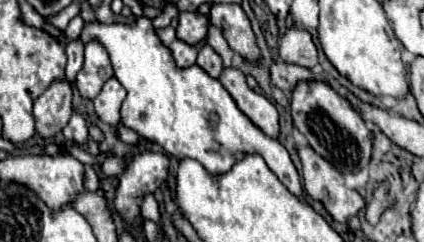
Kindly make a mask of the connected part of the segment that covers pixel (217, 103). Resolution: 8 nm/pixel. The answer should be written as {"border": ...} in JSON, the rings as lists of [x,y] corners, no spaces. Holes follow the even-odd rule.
{"border":[[[137,17],[135,25],[85,25],[81,33],[83,44],[99,41],[111,57],[115,77],[127,89],[127,99],[121,107],[121,121],[135,129],[149,141],[159,143],[165,153],[181,159],[199,161],[211,175],[227,173],[245,155],[261,155],[267,167],[277,179],[297,197],[303,195],[299,173],[287,153],[287,149],[273,137],[265,135],[245,113],[237,109],[223,85],[209,77],[199,65],[189,69],[177,69],[171,53],[159,43],[151,19]],[[211,115],[217,115],[217,123],[211,125]]]}

